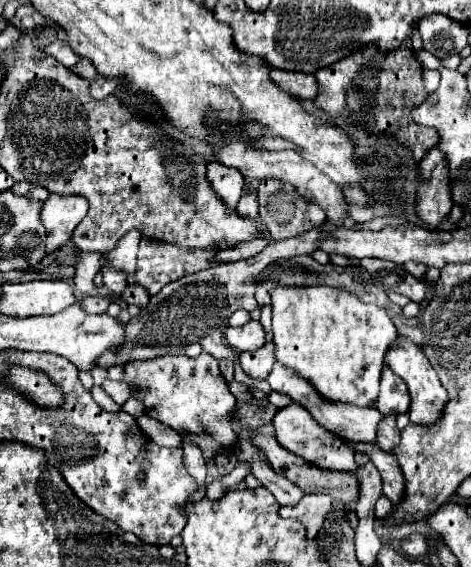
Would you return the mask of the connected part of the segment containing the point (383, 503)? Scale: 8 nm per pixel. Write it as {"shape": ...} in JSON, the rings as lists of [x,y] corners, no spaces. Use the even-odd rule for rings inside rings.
{"shape":[[[381,495],[381,497],[377,499],[377,505],[375,505],[375,515],[377,515],[377,519],[383,519],[385,515],[389,515],[389,511],[393,511],[393,503],[391,503],[385,495]]]}

